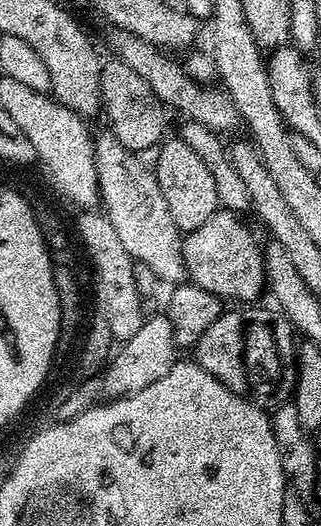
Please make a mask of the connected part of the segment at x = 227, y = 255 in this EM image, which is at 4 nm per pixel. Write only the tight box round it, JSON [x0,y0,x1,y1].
[183,210,267,302]

